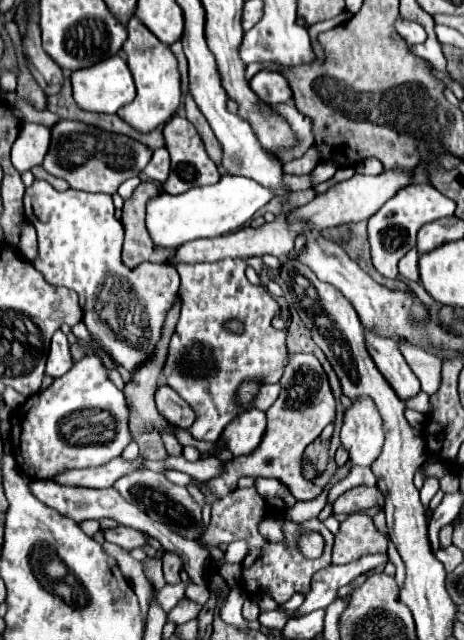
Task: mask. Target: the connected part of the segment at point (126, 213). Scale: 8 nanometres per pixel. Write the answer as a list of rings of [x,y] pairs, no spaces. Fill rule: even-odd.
[[[142,182],[132,198],[124,202],[122,210],[122,226],[126,230],[126,240],[122,248],[122,260],[128,266],[136,266],[138,262],[168,262],[168,258],[174,256],[176,248],[162,248],[156,246],[146,230],[146,204],[148,200],[156,198],[160,190],[154,182]]]

